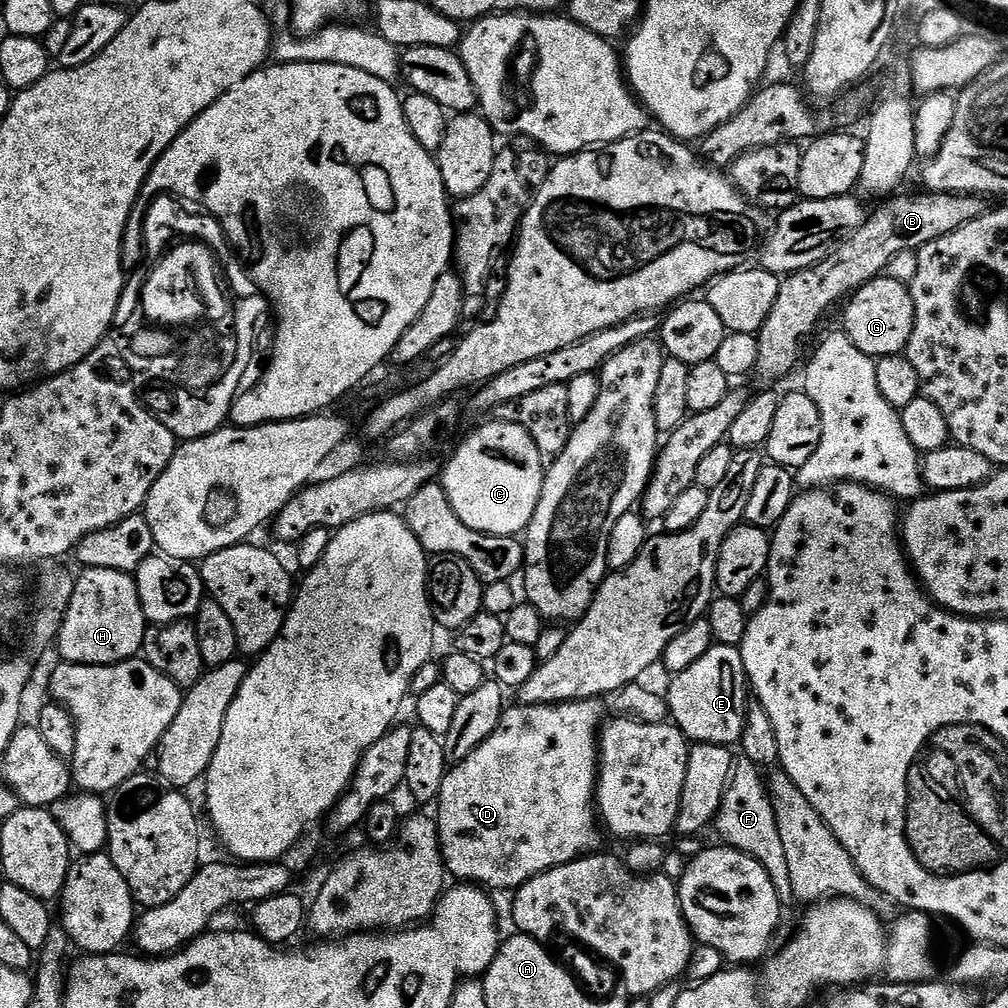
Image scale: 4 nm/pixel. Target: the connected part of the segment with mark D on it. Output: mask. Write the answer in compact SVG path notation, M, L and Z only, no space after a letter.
M599 699L594 700L567 700L565 704L521 704L517 703L516 708L512 706L505 707L502 718L498 722L498 726L494 730L494 734L490 734L490 738L486 738L486 742L482 742L482 746L478 746L478 750L474 750L474 754L470 754L470 758L463 760L461 764L453 764L448 771L444 773L444 781L442 782L442 790L438 807L440 807L440 816L438 815L438 827L440 830L440 852L444 856L444 866L449 877L457 876L455 879L460 882L471 882L477 886L483 886L485 889L492 888L509 888L515 890L521 888L527 880L534 878L543 872L549 872L552 868L557 868L563 864L569 864L572 860L579 860L580 857L586 856L597 851L596 848L600 844L601 825L598 823L598 809L596 806L596 777L598 775L598 733L601 731L602 725L605 723L604 708Z

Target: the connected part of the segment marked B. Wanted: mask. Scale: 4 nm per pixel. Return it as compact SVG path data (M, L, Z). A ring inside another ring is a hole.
M927 190L921 193L921 196L897 195L892 198L897 200L882 205L873 216L871 213L864 225L850 239L837 246L825 260L781 279L778 302L774 302L770 318L766 318L758 333L757 377L780 380L790 375L796 367L799 369L800 355L804 352L803 340L815 334L824 315L836 303L839 305L847 301L861 286L887 273L888 264L898 254L916 252L934 242L934 238L954 234L954 230L966 226L966 222L974 222L974 218L982 218L990 210L989 201L983 196Z

